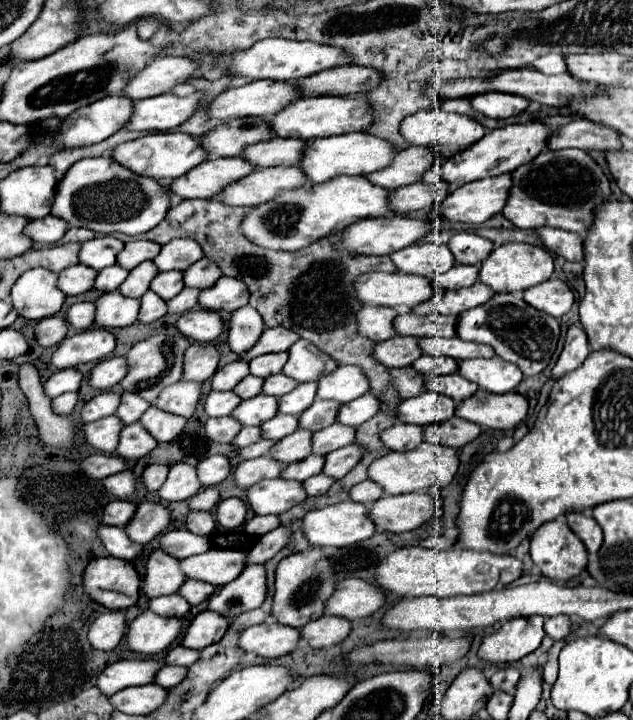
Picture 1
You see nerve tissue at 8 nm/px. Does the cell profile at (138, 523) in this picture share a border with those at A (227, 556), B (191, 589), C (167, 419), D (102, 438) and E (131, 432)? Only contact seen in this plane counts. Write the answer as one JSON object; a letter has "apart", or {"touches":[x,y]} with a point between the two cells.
{"A":"apart","B":"apart","C":"apart","D":"apart","E":"apart"}

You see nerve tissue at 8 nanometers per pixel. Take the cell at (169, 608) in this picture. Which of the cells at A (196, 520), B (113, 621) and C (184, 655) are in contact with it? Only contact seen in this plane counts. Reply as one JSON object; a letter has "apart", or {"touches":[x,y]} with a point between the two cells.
{"A":"apart","B":"apart","C":"apart"}

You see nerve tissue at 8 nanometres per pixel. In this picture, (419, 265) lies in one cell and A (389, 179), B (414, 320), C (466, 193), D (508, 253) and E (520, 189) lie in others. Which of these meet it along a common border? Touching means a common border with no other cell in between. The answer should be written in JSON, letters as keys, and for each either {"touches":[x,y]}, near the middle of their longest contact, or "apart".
{"A":"apart","B":"apart","C":"apart","D":"apart","E":"apart"}

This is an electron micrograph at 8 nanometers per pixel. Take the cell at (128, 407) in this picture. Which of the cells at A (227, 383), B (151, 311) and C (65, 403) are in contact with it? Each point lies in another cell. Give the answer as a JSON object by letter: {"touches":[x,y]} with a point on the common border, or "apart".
{"A":"apart","B":"apart","C":"apart"}

